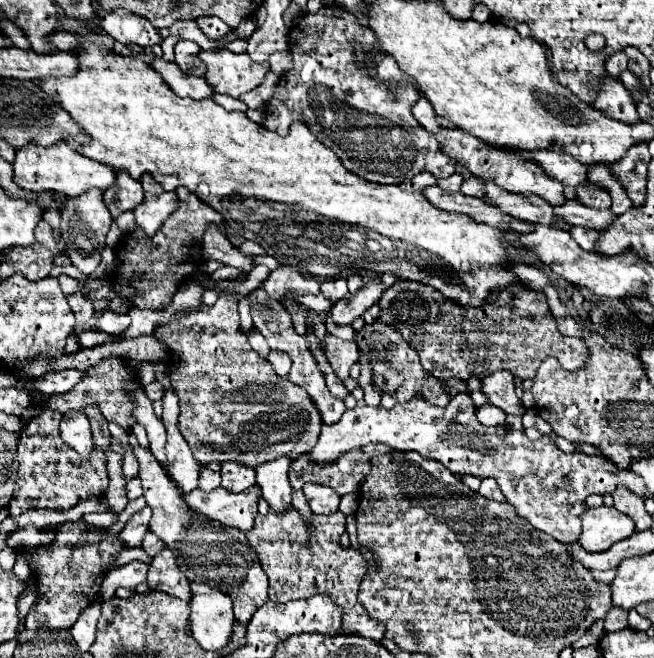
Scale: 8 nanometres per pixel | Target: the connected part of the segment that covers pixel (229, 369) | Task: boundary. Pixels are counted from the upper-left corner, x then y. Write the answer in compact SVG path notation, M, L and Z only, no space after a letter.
M222 292L214 306L202 304L198 310L176 312L168 324L156 326L154 336L162 344L166 344L170 352L168 358L170 382L174 386L174 394L180 400L178 428L184 440L190 444L194 458L204 462L244 460L242 464L254 468L262 462L280 458L282 454L296 460L306 450L310 450L318 440L322 418L314 402L310 402L306 390L300 390L300 386L294 386L286 378L278 378L270 362L266 358L260 358L250 348L248 338L238 330L238 294Z

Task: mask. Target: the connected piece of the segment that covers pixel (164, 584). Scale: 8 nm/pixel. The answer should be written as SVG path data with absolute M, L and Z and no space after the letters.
M164 548L160 554L154 556L154 560L150 564L150 572L148 572L148 586L152 590L172 594L184 602L190 602L190 598L192 598L190 580L180 570L174 554L168 548Z

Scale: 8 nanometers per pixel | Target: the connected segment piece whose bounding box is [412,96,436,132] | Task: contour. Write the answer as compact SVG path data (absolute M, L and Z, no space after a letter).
M422 96L416 104L414 104L412 114L414 114L414 118L416 118L420 124L424 124L430 132L434 132L434 124L436 124L436 118L434 118L434 108L430 106L430 102L428 102L424 96Z

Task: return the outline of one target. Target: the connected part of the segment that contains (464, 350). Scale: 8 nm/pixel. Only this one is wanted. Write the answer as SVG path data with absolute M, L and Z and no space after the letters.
M398 280L394 286L384 290L378 306L380 306L378 318L384 324L388 324L400 332L400 336L418 352L420 362L426 368L426 372L436 378L468 380L472 376L486 378L498 370L510 370L514 376L518 376L522 380L528 380L528 378L532 380L538 372L538 366L548 356L558 358L558 362L570 372L580 370L588 362L586 360L588 346L584 344L584 340L576 338L576 336L564 336L556 328L556 322L550 314L546 296L538 290L518 288L518 290L514 290L514 294L510 294L506 290L506 292L498 294L498 298L494 302L486 302L486 306L482 306L482 308L468 308L468 306L450 302L448 298L444 298L438 290L434 290L428 284L412 282L412 280Z

